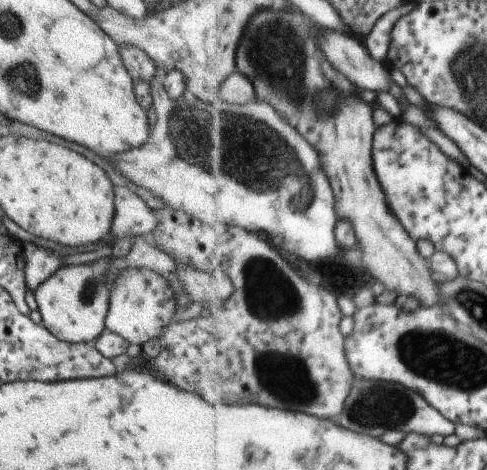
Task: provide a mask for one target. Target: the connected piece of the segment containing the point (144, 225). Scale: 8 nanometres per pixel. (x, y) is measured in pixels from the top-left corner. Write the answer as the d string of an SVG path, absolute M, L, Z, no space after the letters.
M114 186L115 212L111 234L118 239L139 237L150 238L158 225L158 218L146 202L126 187Z

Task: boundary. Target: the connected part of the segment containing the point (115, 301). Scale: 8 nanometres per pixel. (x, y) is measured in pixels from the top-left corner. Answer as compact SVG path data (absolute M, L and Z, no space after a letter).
M125 269L116 276L109 292L105 329L124 338L130 345L142 346L163 334L163 330L172 322L176 308L174 292L160 274L149 269Z

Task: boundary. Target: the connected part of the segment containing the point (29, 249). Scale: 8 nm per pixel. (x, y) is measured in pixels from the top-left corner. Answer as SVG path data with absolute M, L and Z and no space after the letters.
M26 242L23 244L25 257L25 284L30 291L36 291L60 268L62 261L58 253Z

